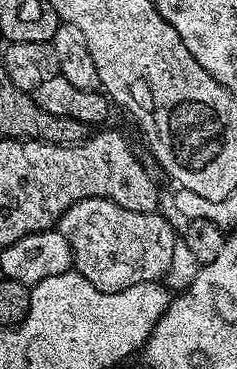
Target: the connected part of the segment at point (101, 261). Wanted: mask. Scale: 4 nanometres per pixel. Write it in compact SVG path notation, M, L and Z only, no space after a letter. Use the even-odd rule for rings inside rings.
M90 198L78 202L61 218L58 231L68 240L72 248L72 262L75 271L84 279L88 279L102 292L122 291L136 283L150 283L163 281L171 266L174 257L175 244L178 241L178 232L172 229L172 224L166 217L160 216L159 211L135 212L118 206L112 200Z

